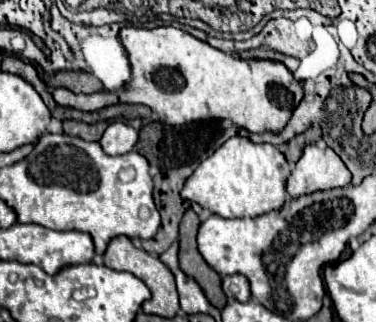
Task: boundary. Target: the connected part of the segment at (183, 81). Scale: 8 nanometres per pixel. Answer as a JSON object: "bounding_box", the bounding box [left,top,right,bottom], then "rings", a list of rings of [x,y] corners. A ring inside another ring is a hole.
{"bounding_box":[52,27,302,133],"rings":[[[124,27],[120,31],[120,41],[128,53],[134,77],[132,83],[136,85],[126,89],[128,95],[110,91],[78,95],[68,89],[56,89],[52,93],[54,101],[62,107],[80,111],[100,111],[116,103],[140,103],[152,109],[154,121],[168,125],[184,125],[188,121],[206,119],[230,119],[236,127],[246,129],[248,133],[280,133],[280,129],[284,129],[284,125],[290,121],[294,107],[302,99],[302,85],[282,63],[252,59],[244,61],[214,49],[176,27]]]}

